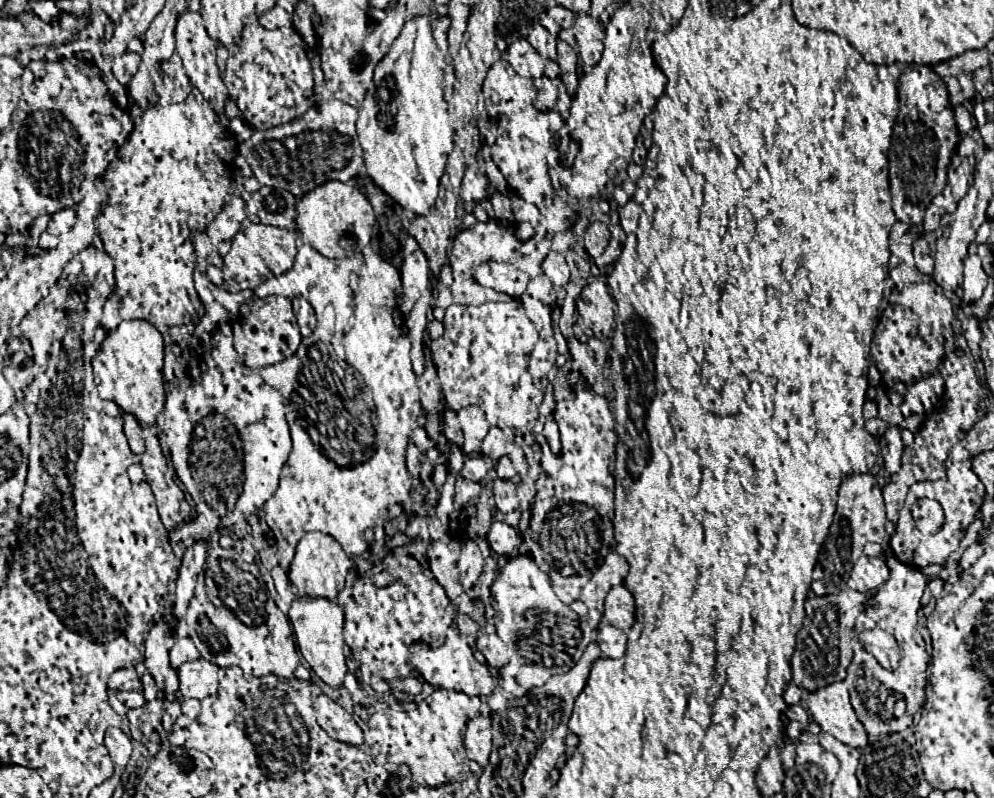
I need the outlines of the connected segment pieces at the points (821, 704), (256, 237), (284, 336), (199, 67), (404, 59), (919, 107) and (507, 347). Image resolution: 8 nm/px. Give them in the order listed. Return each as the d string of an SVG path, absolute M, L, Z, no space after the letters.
M837 681L825 687L819 687L809 693L807 707L817 721L817 725L851 747L863 747L867 741L867 731L859 723L851 703L847 687Z
M247 223L231 241L229 253L223 257L223 289L245 291L255 289L265 277L279 275L293 265L297 253L295 237L281 227L263 223Z
M281 295L271 297L251 297L241 303L239 311L231 317L233 329L233 347L241 361L251 369L263 369L267 365L279 363L281 359L295 353L301 343L301 333L295 323L295 315L291 309L291 299Z
M185 11L181 13L179 21L177 21L177 29L175 29L175 39L177 39L177 47L175 53L181 57L183 69L187 71L187 77L191 79L191 85L199 89L199 93L213 103L213 107L223 113L223 101L227 97L225 93L225 83L221 79L221 73L215 65L215 41L207 35L205 25L203 25L203 17L199 11Z
M429 9L415 19L409 19L395 39L387 55L375 65L373 85L367 91L363 103L359 105L357 119L357 137L363 147L363 159L367 177L379 185L387 197L399 203L405 211L413 211L417 215L427 213L439 195L441 179L447 169L447 159L453 151L453 123L447 115L447 103L443 101L443 71L435 63L435 39L431 29L431 17L435 15Z
M913 65L901 75L899 115L895 119L889 157L889 183L893 193L893 211L899 221L921 223L927 205L947 185L947 163L959 145L959 131L949 103L945 81L927 65Z
M519 299L497 301L497 303L489 301L475 307L473 305L463 307L463 305L451 303L445 309L443 325L445 325L445 333L443 337L431 343L431 349L433 349L433 357L435 357L435 365L441 381L441 391L449 409L459 411L461 407L477 405L483 411L487 411L487 421L491 425L501 427L505 431L509 429L519 431L519 429L525 429L529 423L533 423L539 417L537 407L543 401L543 391L533 385L531 373L529 373L529 355L533 351L533 345L537 343L537 331L535 331L535 325L525 315L523 303Z

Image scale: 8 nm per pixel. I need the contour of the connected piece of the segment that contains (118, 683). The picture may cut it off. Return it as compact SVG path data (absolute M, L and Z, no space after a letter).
M117 669L109 677L109 689L121 691L121 689L141 689L141 681L135 673L135 669Z

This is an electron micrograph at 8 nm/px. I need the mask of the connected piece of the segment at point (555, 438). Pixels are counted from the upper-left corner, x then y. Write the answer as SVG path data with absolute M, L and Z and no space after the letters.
M555 413L547 417L547 421L545 421L545 429L543 429L543 435L545 435L545 441L547 441L549 449L551 449L551 451L555 451L555 455L559 455L561 439L559 439L559 429L557 429L557 419L555 419Z

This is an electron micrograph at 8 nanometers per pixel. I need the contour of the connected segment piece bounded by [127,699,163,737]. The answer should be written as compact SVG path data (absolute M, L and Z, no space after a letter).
M153 699L153 701L147 701L143 707L139 709L127 709L127 713L131 711L131 717L129 721L133 725L137 725L137 729L141 731L143 737L147 737L155 725L161 721L161 713L163 713L163 701L159 699Z

